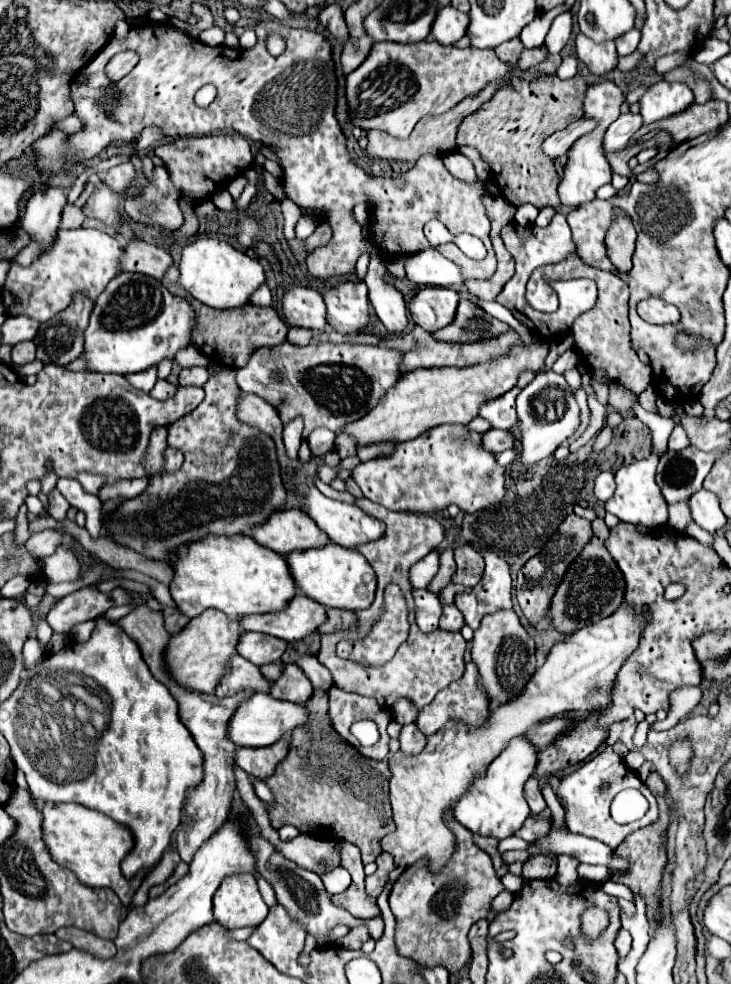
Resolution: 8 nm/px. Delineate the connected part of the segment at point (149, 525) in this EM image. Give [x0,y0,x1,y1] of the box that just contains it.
[106,368,286,560]

